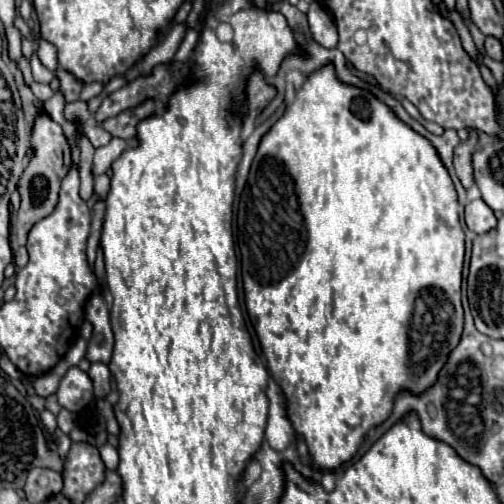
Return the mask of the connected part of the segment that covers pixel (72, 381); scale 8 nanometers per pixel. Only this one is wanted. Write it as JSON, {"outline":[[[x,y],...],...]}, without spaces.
{"outline":[[[70,366],[58,386],[58,404],[70,412],[80,412],[94,396],[92,380],[78,366]]]}

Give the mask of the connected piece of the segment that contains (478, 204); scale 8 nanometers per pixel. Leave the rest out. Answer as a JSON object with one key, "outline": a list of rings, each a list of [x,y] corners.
{"outline":[[[472,200],[470,204],[466,204],[464,220],[466,226],[476,234],[484,234],[496,226],[496,216],[484,200]]]}

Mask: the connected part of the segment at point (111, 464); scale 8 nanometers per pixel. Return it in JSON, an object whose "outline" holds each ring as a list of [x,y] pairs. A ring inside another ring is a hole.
{"outline":[[[109,443],[99,447],[99,453],[102,461],[107,469],[114,469],[118,467],[119,464],[119,454],[117,449]]]}

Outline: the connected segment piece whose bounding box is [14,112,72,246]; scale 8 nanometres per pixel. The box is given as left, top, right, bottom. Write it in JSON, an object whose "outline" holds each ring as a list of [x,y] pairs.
{"outline":[[[44,112],[40,114],[40,118],[36,118],[36,126],[34,126],[34,134],[32,134],[32,146],[34,146],[34,158],[28,162],[28,166],[22,174],[22,180],[20,180],[20,184],[22,184],[22,206],[18,210],[16,224],[14,224],[14,232],[16,232],[20,246],[26,244],[28,230],[40,218],[48,216],[54,210],[54,206],[58,202],[60,182],[72,166],[70,144],[66,140],[66,136],[62,134],[62,128],[54,120],[50,120]]]}

